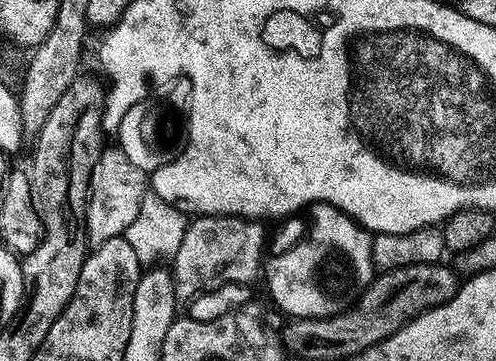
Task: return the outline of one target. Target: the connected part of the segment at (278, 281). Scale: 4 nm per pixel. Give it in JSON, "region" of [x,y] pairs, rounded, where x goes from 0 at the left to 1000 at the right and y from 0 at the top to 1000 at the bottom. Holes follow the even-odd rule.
{"region":[[[637,560],[625,573],[623,593],[635,607],[623,615],[623,634],[609,668],[583,687],[571,701],[556,701],[534,726],[534,759],[538,748],[538,803],[546,812],[546,825],[579,870],[589,870],[595,886],[625,886],[631,881],[669,881],[706,850],[718,834],[720,817],[738,803],[760,767],[760,751],[748,717],[748,665],[750,651],[734,637],[714,604],[706,604],[692,584],[659,560]],[[665,715],[685,715],[692,726],[710,726],[716,734],[716,762],[700,759],[685,776],[683,792],[692,803],[673,803],[667,792],[651,792],[651,759],[643,745],[651,726]]]}

